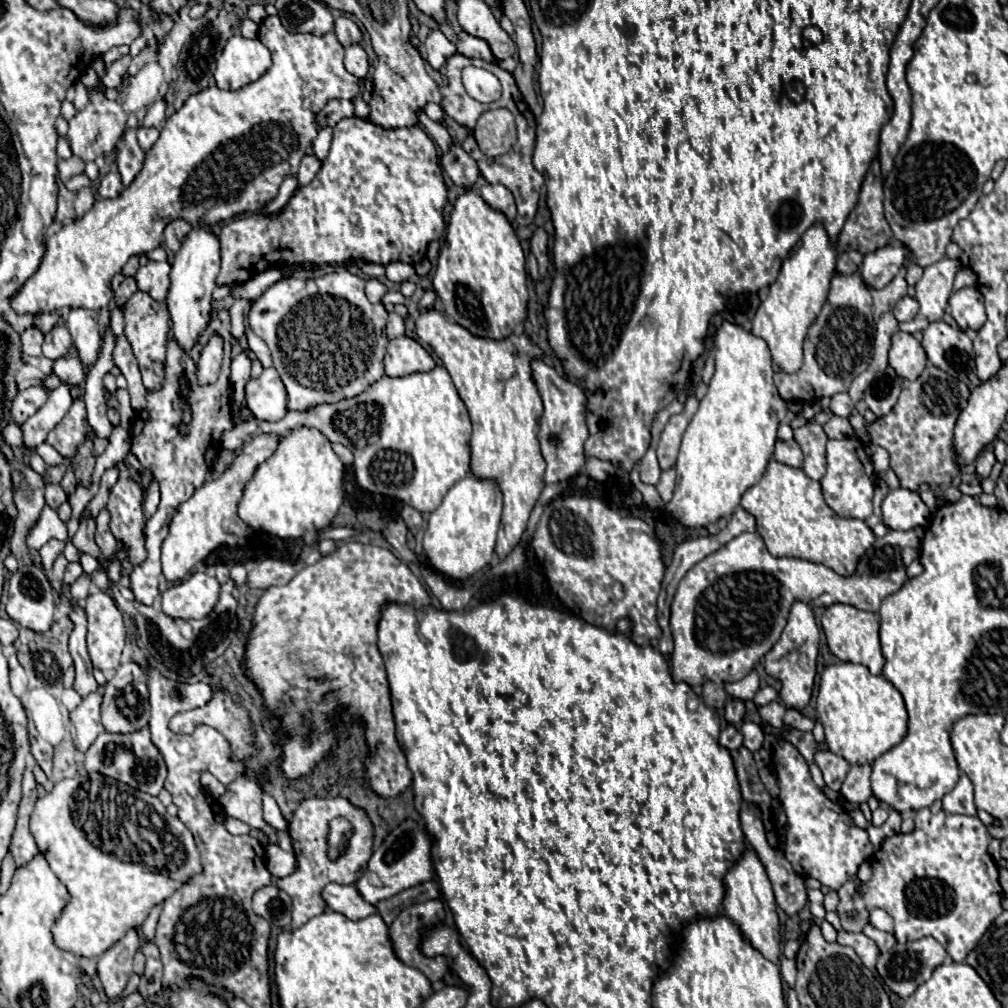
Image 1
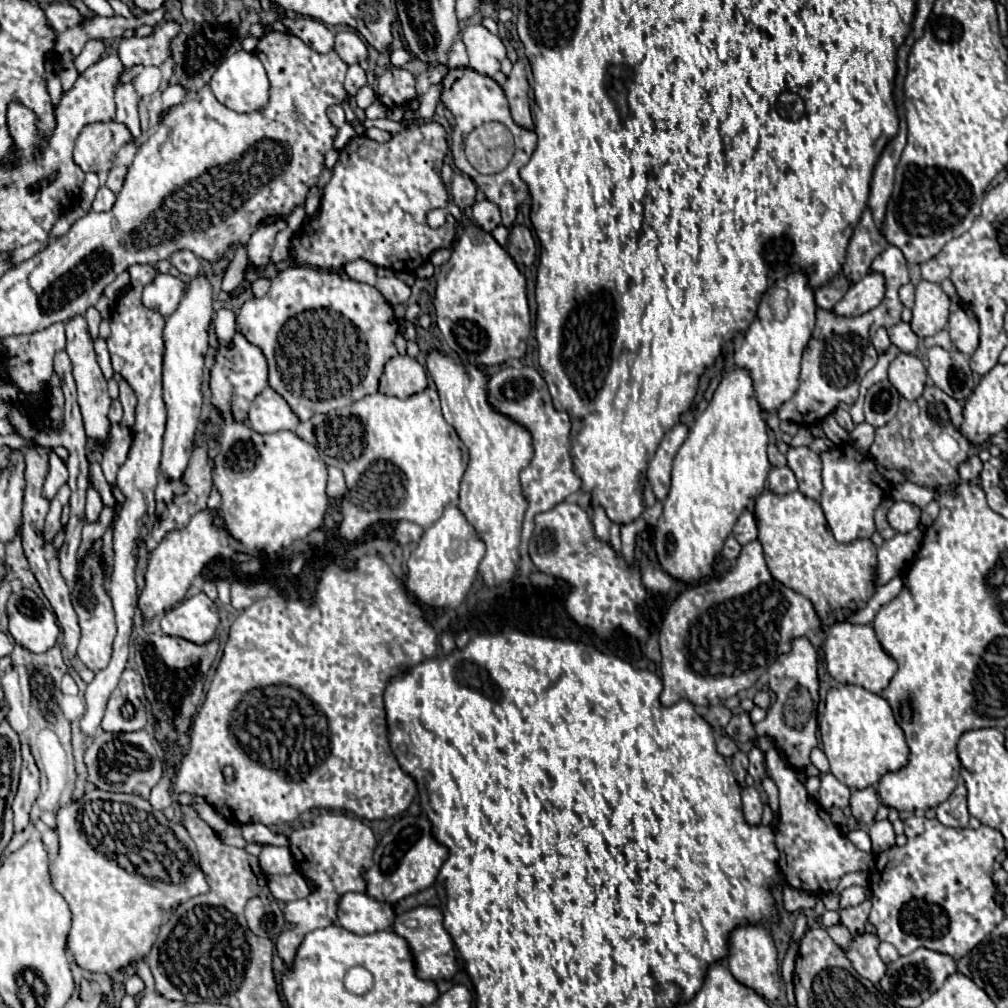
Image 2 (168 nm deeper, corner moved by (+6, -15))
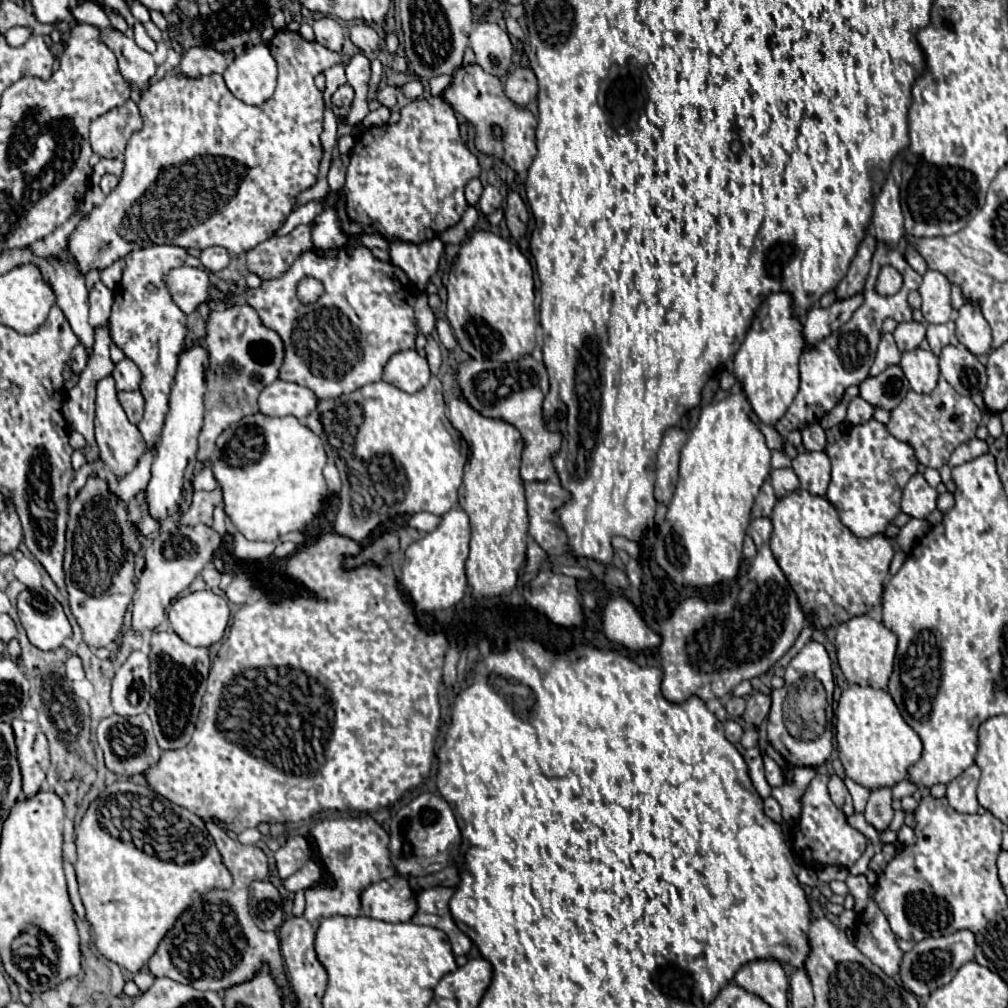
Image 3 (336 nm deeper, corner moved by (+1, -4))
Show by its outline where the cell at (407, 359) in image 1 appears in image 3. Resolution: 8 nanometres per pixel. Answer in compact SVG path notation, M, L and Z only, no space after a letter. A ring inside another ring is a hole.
M415 349L395 353L383 371L383 381L399 387L401 391L415 393L429 383L429 365L427 359L421 357Z

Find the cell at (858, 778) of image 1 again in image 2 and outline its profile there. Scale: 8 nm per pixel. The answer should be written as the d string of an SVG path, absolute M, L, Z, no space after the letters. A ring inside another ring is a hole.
M864 788L864 790L854 790L852 798L850 798L850 806L852 806L852 816L856 820L860 820L862 824L870 826L874 822L876 810L880 806L880 798L876 788Z

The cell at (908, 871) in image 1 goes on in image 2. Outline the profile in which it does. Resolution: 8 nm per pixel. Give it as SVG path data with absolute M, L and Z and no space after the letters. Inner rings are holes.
M924 814L906 818L904 830L908 842L878 854L876 866L868 876L868 886L872 888L872 910L868 920L876 928L878 938L896 946L900 956L924 946L960 958L1004 920L1002 904L998 902L1002 896L992 880L994 862L1004 850L1004 836L990 826L980 826L978 830L948 828L936 818L928 820Z

